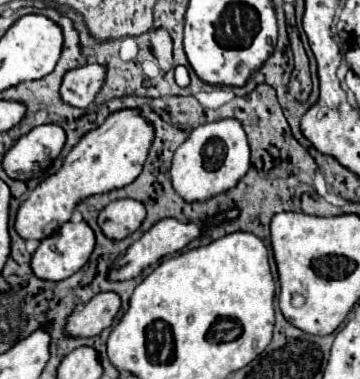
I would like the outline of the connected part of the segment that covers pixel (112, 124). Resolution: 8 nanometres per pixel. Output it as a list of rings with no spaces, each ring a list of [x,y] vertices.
[[[119,109],[117,113],[111,113],[103,125],[81,137],[81,141],[63,159],[63,165],[57,173],[43,179],[29,193],[27,201],[17,211],[17,233],[23,239],[45,239],[71,219],[79,201],[131,185],[141,175],[151,143],[153,125],[141,117],[141,109]]]

